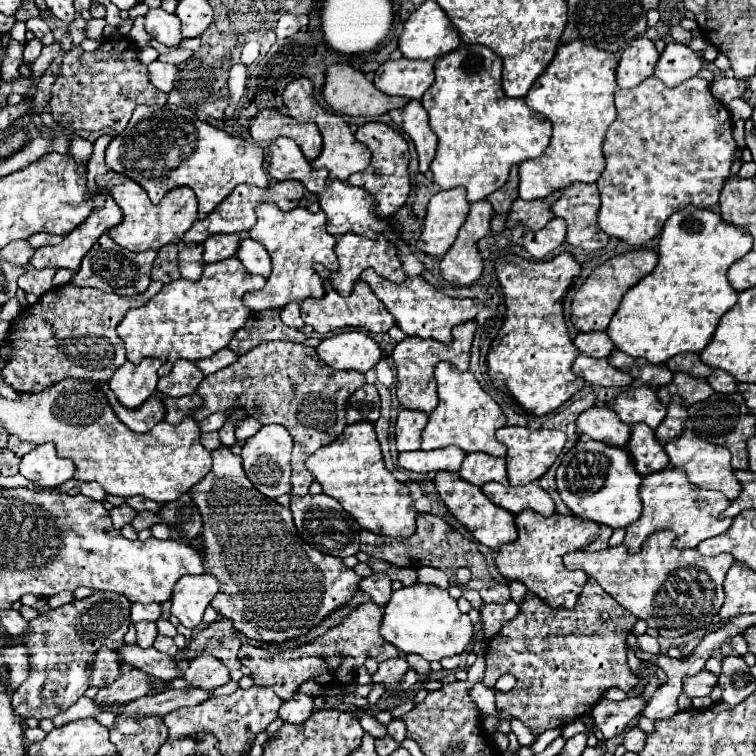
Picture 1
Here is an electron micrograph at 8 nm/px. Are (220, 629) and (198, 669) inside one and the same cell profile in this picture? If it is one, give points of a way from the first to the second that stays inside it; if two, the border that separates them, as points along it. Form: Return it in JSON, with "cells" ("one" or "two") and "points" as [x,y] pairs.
{"cells":"two","points":[[188,662],[191,661],[195,656],[199,656],[199,654],[211,654],[211,656],[215,656],[215,658],[218,658],[230,671]]}

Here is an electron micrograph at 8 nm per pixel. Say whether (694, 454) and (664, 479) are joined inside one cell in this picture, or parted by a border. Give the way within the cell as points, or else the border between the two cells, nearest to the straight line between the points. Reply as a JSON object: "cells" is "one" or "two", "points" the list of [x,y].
{"cells":"two","points":[[670,465],[675,468],[682,468],[691,484],[705,490],[722,492],[730,501]]}

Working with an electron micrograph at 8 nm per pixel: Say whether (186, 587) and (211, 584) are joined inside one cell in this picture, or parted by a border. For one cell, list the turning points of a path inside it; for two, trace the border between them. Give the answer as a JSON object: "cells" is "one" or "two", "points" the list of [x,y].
{"cells":"one","points":[[198,586]]}

